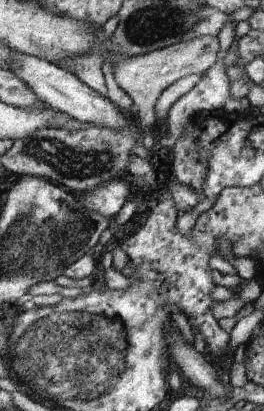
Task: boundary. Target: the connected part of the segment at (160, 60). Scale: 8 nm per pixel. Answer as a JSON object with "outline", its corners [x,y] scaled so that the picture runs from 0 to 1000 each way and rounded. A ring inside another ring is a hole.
{"outline":[[[761,88],[727,97],[693,97],[629,117],[587,122],[561,131],[504,136],[485,151],[470,151],[432,168],[436,192],[515,253],[527,277],[530,304],[545,314],[587,304],[595,280],[587,277],[587,251],[610,231],[610,219],[663,197],[746,178],[765,187],[814,158],[830,139],[830,90]]]}

